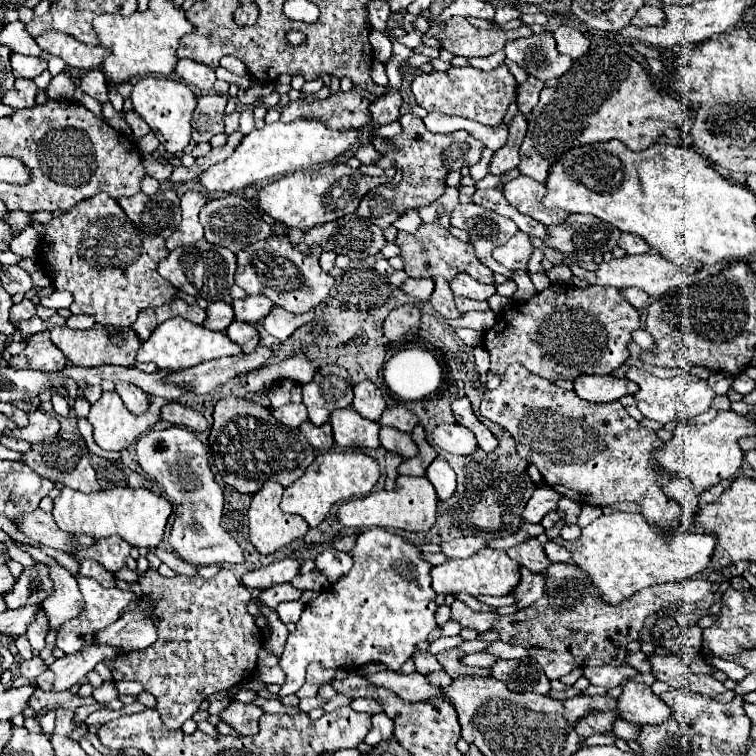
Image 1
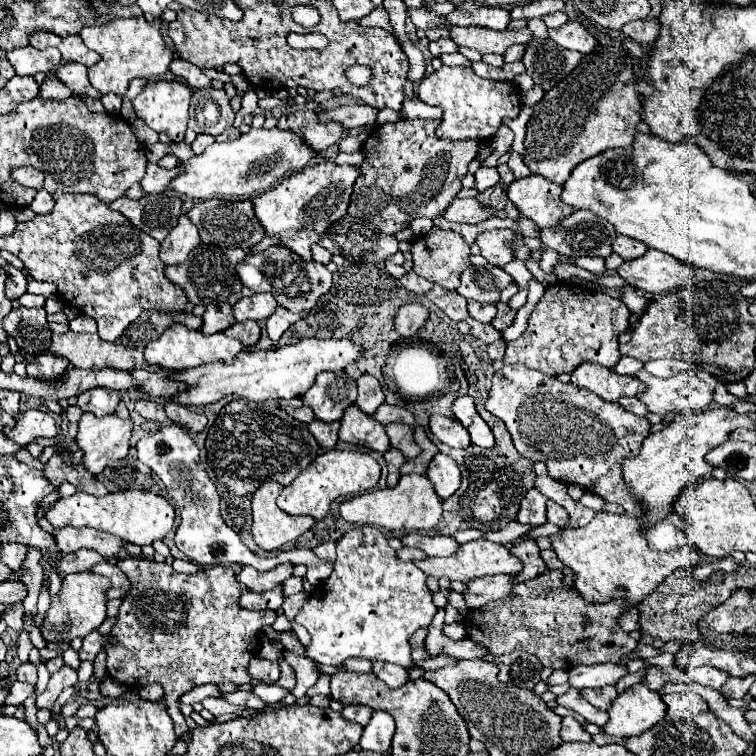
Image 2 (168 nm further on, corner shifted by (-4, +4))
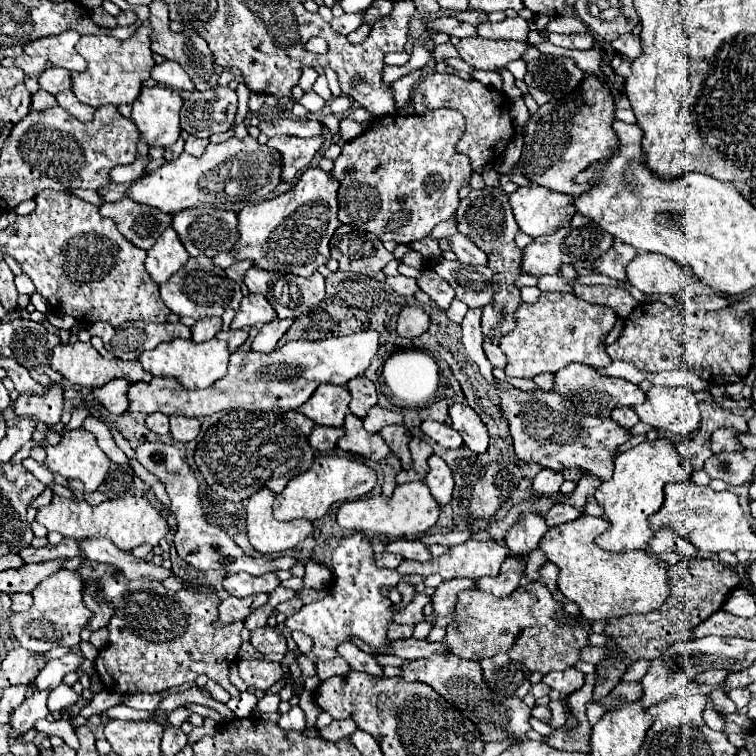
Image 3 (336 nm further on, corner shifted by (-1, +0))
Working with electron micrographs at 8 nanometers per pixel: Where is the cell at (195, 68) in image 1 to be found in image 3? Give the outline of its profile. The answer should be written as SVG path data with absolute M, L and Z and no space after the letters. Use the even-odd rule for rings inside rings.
M169 60L155 64L151 70L151 78L157 84L163 84L175 90L193 90L195 88L191 78L185 74L185 70L177 62L169 62Z

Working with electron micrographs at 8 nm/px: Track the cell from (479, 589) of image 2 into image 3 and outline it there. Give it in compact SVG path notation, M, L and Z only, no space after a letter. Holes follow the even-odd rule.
M443 580L435 594L431 596L431 604L433 604L433 612L437 614L433 626L441 626L445 628L449 624L449 618L453 616L453 608L455 608L455 600L457 600L457 594L461 590L471 590L475 588L475 580Z

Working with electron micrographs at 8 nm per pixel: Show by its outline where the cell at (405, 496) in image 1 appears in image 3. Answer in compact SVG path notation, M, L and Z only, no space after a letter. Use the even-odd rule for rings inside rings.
M409 482L395 488L393 496L373 496L373 498L359 498L351 502L343 502L337 512L337 524L343 530L351 532L377 532L377 534L389 534L399 538L411 538L417 534L427 532L431 526L435 526L439 518L439 504L431 496L429 488L423 482Z

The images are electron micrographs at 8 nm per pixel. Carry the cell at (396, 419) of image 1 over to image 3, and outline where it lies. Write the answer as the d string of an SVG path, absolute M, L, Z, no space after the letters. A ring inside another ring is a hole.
M375 404L375 406L367 412L363 424L365 424L365 430L369 430L369 432L379 432L383 426L403 424L403 416L397 414L397 412L385 410L385 408L381 408L381 406Z

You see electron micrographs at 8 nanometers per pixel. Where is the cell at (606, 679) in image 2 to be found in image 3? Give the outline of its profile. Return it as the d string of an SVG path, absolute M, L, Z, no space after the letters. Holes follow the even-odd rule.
M567 668L563 672L549 672L543 676L543 682L553 688L553 690L559 690L563 696L565 694L573 694L575 690L579 690L583 686L583 674L575 668Z

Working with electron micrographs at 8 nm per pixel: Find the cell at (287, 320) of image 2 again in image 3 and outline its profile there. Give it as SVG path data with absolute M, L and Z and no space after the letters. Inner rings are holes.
M279 318L271 320L271 322L265 324L265 326L259 330L259 334L253 338L251 350L263 352L263 354L273 352L275 346L277 346L277 342L279 342L279 338L287 332L287 328L289 328L291 324L293 324L293 320L279 320Z

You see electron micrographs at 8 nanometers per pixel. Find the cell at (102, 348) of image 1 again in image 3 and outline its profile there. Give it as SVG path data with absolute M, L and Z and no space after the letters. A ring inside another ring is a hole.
M75 342L75 344L67 344L67 346L55 346L53 348L53 358L51 358L51 368L61 372L71 384L81 384L81 386L93 386L99 388L107 382L111 382L113 378L127 378L129 382L151 382L151 374L143 370L143 366L137 360L107 360L103 358L93 346L91 342Z

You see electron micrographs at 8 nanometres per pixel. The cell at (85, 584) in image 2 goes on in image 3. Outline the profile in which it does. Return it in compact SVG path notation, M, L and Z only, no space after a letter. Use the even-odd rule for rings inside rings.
M57 570L55 574L51 574L51 578L39 582L31 596L35 600L27 612L9 616L9 626L19 644L33 652L47 652L55 646L77 646L81 642L79 632L91 618L91 610L83 604L83 584L79 574L69 570Z

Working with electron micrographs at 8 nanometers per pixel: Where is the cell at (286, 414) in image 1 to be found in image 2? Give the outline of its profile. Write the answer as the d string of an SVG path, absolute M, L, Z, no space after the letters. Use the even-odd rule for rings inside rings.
M302 406L302 408L286 408L286 412L296 418L298 422L304 422L304 424L310 424L314 420L314 412L308 408L308 406Z

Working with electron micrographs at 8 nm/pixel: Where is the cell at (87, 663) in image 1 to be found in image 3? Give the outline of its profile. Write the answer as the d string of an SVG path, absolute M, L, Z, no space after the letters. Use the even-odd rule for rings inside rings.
M41 690L41 692L33 692L31 698L27 698L19 708L13 710L11 714L11 734L9 738L17 738L21 734L25 734L27 730L33 728L33 724L41 718L45 718L49 714L49 708L47 708L47 696L49 696L49 690Z

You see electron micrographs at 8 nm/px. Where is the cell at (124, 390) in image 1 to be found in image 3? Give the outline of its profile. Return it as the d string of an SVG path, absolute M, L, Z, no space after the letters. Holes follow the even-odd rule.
M159 412L149 414L149 416L147 416L147 428L155 430L155 434L167 436L167 434L169 434L169 418L167 418L165 414L159 414Z

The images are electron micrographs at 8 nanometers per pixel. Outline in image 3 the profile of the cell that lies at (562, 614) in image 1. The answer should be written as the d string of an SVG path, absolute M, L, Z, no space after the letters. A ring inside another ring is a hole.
M529 582L527 586L519 586L513 594L509 594L507 598L497 598L493 594L481 592L481 590L463 590L457 598L455 610L453 610L453 620L449 622L449 626L445 628L445 638L441 640L447 650L451 654L457 654L459 658L465 660L475 660L479 662L481 658L491 658L497 652L505 652L509 654L513 660L523 662L531 672L541 672L547 674L551 670L565 670L569 666L573 666L579 658L579 650L585 644L587 636L591 634L589 628L591 624L579 620L565 620L565 622L555 622L555 610L559 610L557 602L553 600L551 592L547 590L547 586L543 582Z

